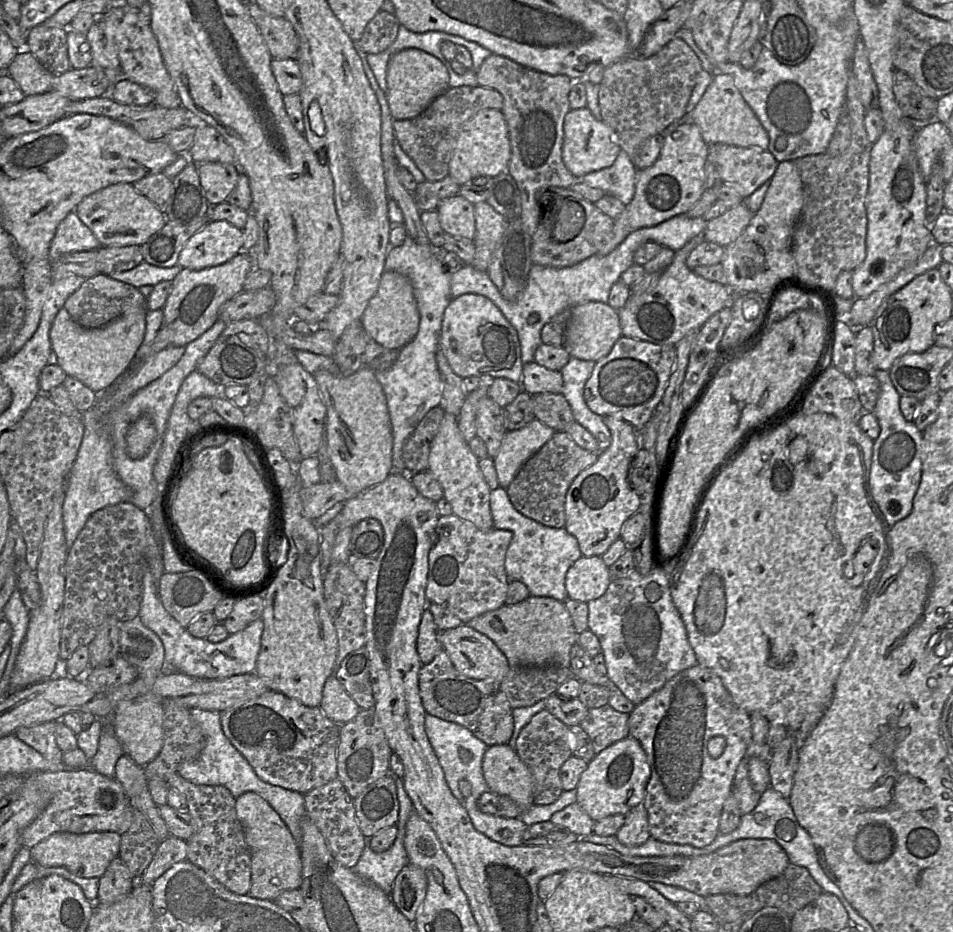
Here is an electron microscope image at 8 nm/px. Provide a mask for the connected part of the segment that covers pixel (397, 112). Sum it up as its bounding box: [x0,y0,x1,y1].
[385,48,449,120]

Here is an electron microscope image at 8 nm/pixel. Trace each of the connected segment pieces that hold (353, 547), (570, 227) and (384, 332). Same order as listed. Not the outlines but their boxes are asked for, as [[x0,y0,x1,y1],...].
[[350,518,384,559],[552,199,585,242],[360,271,420,349]]

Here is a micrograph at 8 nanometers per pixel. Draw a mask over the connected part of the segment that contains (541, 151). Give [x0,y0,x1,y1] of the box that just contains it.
[476,54,576,236]

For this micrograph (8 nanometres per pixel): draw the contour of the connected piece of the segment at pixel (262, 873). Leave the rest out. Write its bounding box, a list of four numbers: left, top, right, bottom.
[235,792,302,901]

